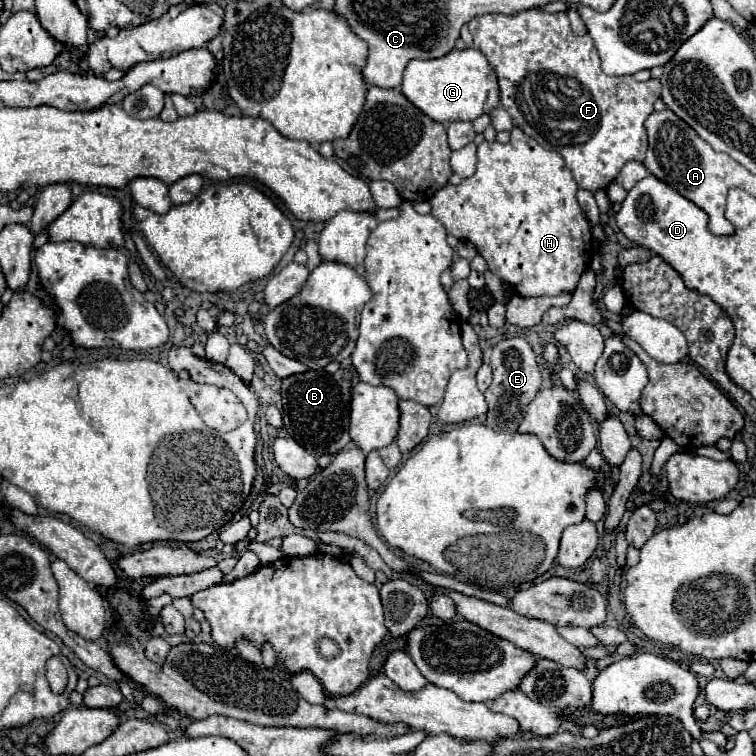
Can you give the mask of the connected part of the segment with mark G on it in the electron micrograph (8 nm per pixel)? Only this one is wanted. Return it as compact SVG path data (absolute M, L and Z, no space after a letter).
M454 49L448 55L440 57L440 59L414 59L408 63L406 71L404 71L404 81L402 81L402 93L420 109L424 111L428 117L432 117L434 121L440 123L450 123L450 121L474 121L476 117L484 115L484 113L492 113L498 103L500 103L500 87L498 87L498 79L496 73L492 69L492 65L488 63L486 55L480 53L478 49Z

